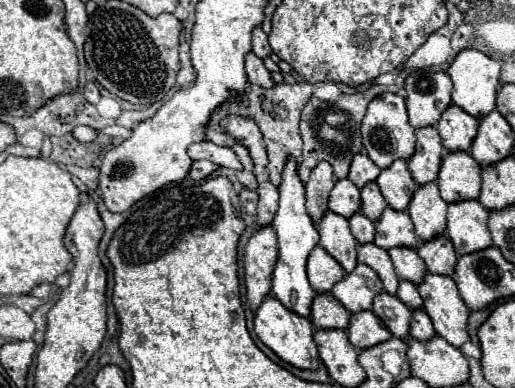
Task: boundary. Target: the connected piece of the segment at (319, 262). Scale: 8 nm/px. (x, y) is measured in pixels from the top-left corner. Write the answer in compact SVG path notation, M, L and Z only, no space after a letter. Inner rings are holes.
M316 246L310 256L308 256L308 280L310 286L318 292L330 292L332 286L336 282L340 282L340 278L344 278L344 270L342 266L320 246Z

